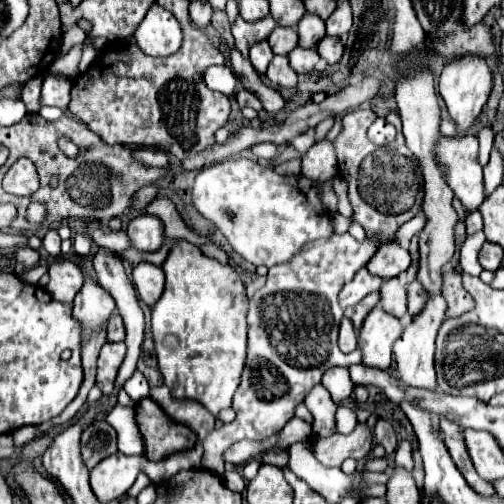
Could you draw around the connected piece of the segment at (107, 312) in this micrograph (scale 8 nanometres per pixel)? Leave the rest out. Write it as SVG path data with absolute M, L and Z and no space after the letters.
M85 279L73 303L73 317L83 327L83 337L89 339L93 331L101 329L113 315L115 301L93 279Z

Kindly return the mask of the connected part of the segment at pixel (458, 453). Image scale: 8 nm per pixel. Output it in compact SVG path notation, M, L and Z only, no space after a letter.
M445 415L439 417L441 421L441 431L443 431L443 437L445 437L445 445L457 465L457 469L461 471L461 475L465 477L465 481L481 495L493 495L493 485L485 479L481 479L473 467L473 463L469 461L469 453L467 453L467 445L465 445L465 439L463 439L463 427L457 425L457 421L451 421L447 419Z

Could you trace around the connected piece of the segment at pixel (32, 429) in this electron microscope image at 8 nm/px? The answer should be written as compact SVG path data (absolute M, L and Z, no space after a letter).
M27 425L13 431L13 437L15 437L15 445L24 445L27 442L34 439L38 433L35 425Z

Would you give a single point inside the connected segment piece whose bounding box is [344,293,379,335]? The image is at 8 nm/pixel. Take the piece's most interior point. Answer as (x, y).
(357, 314)

